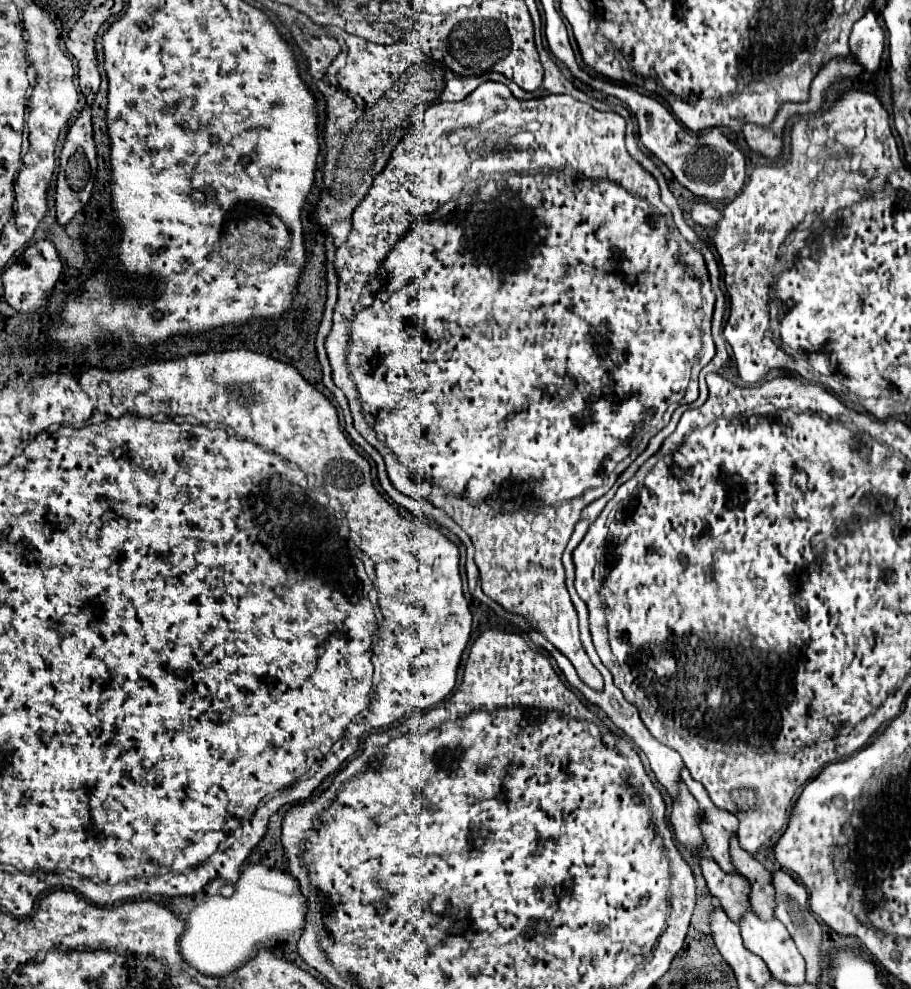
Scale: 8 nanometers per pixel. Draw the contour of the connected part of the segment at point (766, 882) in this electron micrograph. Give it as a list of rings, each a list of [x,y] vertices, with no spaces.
[[[734,835],[730,841],[732,865],[748,879],[750,883],[750,905],[756,909],[756,915],[762,919],[774,917],[774,887],[770,883],[770,871],[760,865],[748,851],[744,851]]]

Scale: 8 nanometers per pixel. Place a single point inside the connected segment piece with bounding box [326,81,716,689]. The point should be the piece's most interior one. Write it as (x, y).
(498, 363)

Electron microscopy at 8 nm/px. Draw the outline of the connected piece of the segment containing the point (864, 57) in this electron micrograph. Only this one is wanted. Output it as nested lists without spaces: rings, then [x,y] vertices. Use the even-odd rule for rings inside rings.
[[[868,9],[866,15],[854,23],[850,33],[850,51],[866,71],[876,71],[880,67],[880,57],[884,51],[884,31],[878,27],[872,9]]]

